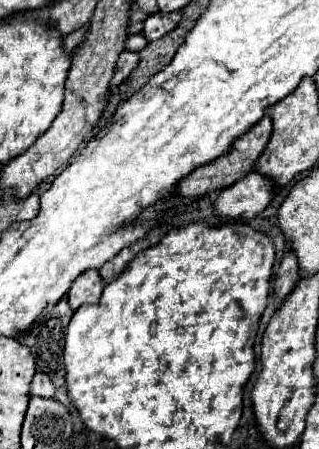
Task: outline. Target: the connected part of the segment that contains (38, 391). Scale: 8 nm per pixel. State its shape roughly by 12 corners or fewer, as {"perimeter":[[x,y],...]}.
{"perimeter":[[37,372],[31,396],[53,398],[55,388],[47,374]]}

